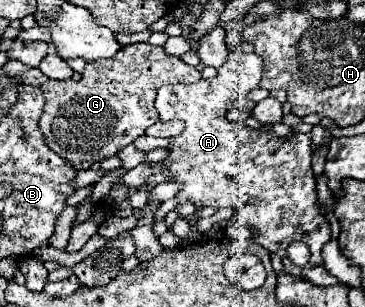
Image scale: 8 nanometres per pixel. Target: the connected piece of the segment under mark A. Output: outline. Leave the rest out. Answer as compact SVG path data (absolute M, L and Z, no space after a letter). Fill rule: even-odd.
M236 51L228 55L228 61L218 69L214 79L160 87L154 101L160 121L180 119L186 123L186 129L182 135L172 137L168 157L154 165L154 175L146 185L180 181L184 183L184 189L176 195L180 203L192 201L194 205L212 205L216 209L232 207L234 219L244 221L253 233L252 240L282 257L284 271L304 277L314 285L334 285L338 283L336 277L322 265L322 247L330 241L330 225L320 217L320 209L316 209L310 133L294 133L282 141L270 131L234 125L226 119L228 109L246 99L258 87L260 77L260 57ZM164 171L170 171L172 177L166 177ZM294 241L302 241L310 249L310 259L302 267L294 265L286 253Z

